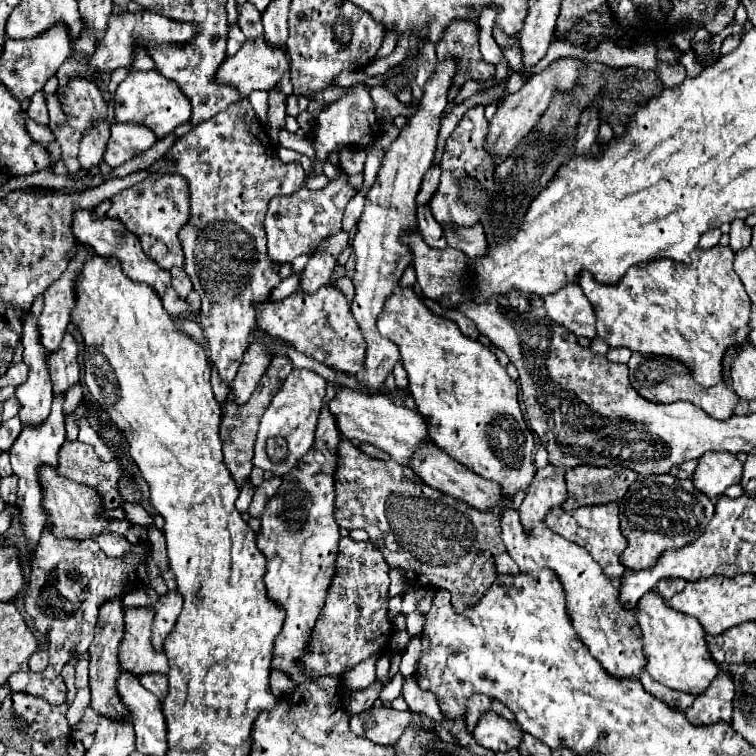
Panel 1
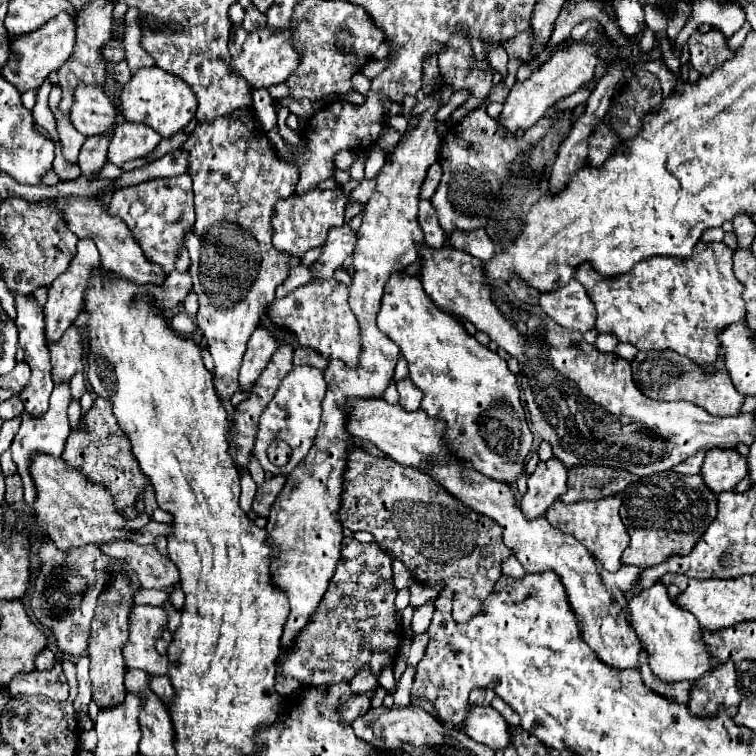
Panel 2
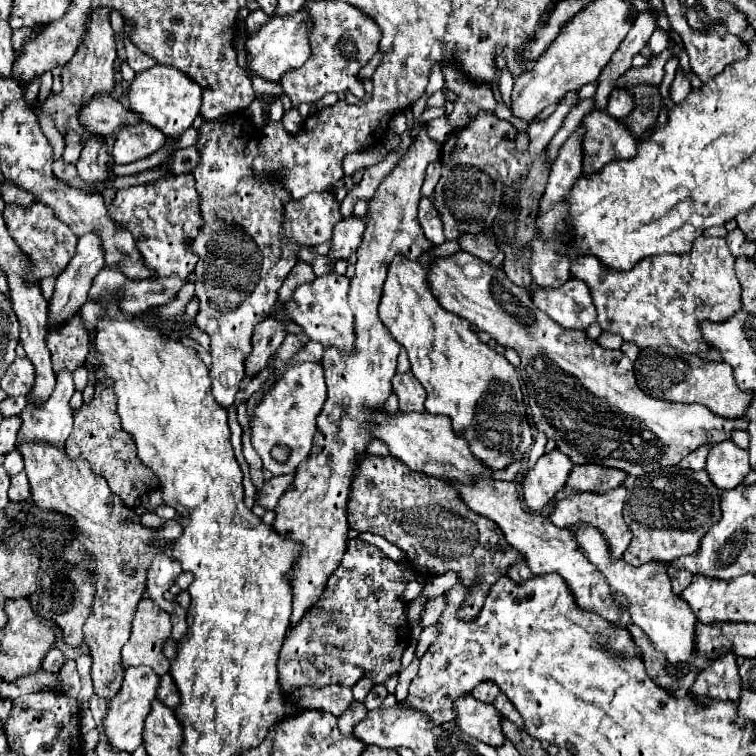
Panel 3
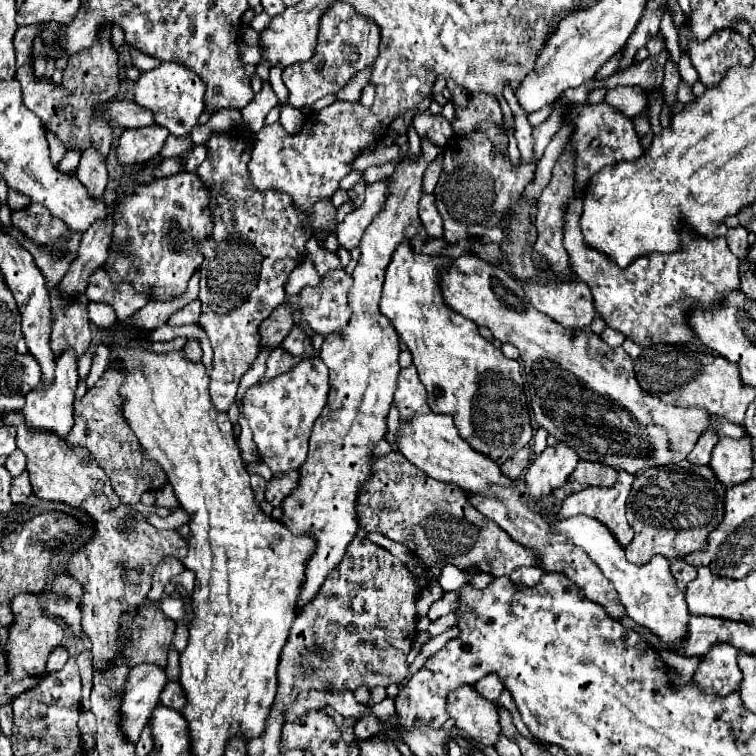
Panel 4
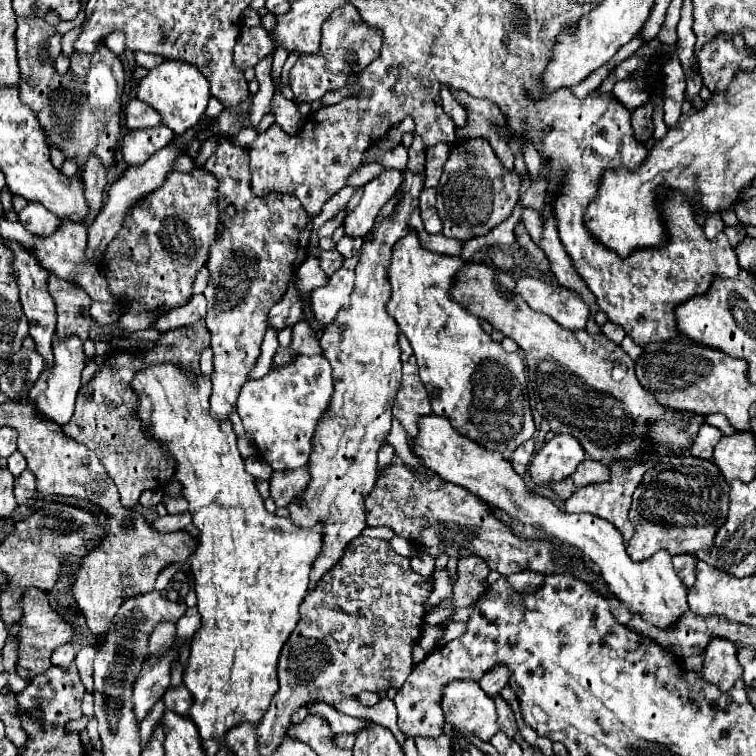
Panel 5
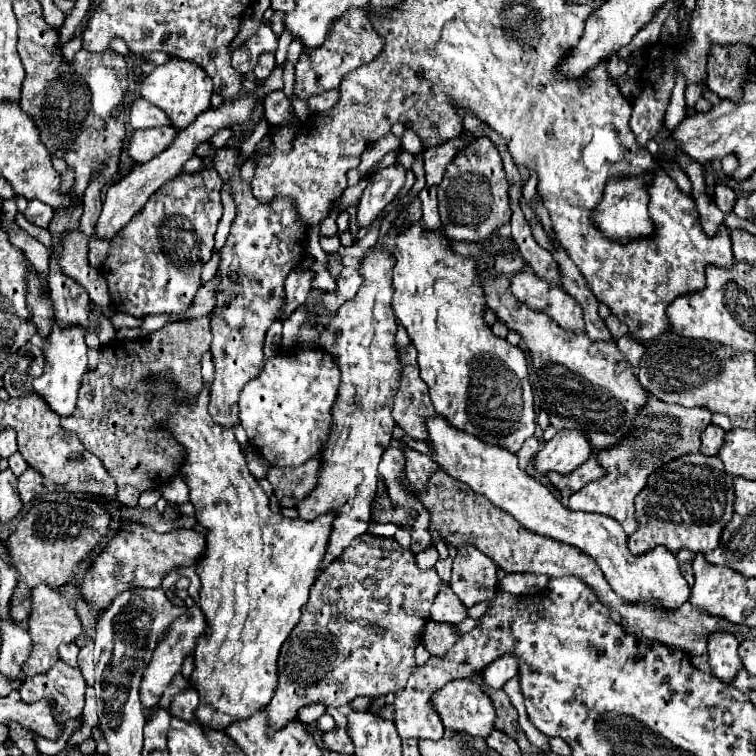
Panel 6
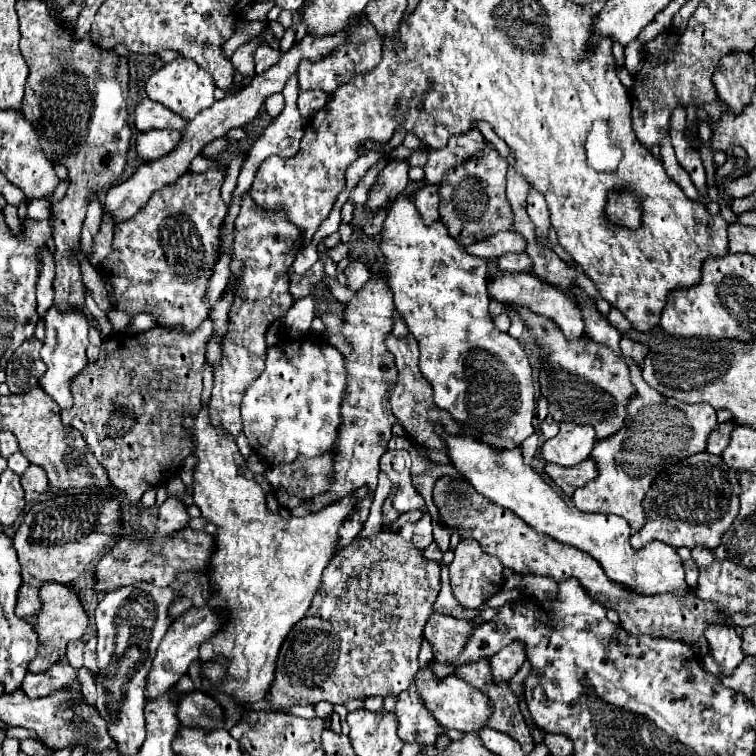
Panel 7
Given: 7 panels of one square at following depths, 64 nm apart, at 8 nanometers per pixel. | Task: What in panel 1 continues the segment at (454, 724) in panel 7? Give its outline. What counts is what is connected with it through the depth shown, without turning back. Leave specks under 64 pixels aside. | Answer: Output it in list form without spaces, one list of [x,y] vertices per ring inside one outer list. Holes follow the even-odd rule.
[[[488,710],[488,712],[482,712],[476,728],[472,730],[472,736],[480,746],[492,752],[502,752],[502,750],[518,748],[522,730],[518,724],[512,724],[502,716],[498,716],[496,712]]]

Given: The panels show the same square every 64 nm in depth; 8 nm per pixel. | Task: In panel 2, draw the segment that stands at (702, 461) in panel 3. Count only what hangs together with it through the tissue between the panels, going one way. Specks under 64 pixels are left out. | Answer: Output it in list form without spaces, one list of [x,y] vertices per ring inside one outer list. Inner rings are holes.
[[[706,450],[696,452],[694,456],[686,458],[686,460],[684,460],[684,462],[680,462],[678,466],[674,466],[674,470],[676,470],[676,472],[680,470],[680,474],[698,474],[698,472],[700,472],[700,468],[702,468],[704,454],[706,454]]]

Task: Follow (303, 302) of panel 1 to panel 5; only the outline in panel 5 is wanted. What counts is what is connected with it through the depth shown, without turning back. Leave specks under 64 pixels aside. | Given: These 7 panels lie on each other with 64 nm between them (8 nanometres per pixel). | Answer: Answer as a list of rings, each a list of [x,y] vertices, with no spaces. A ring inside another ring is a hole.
[[[340,268],[330,276],[330,282],[324,288],[316,288],[310,292],[312,312],[318,322],[330,324],[334,322],[340,308],[348,306],[348,300],[354,292],[354,272]]]

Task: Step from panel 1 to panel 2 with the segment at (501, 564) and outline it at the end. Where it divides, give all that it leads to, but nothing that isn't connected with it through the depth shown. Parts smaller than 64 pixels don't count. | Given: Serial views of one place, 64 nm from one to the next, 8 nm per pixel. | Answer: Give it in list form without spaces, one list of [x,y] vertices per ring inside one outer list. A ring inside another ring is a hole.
[[[510,556],[508,560],[504,560],[502,572],[504,572],[504,576],[510,576],[510,578],[524,578],[524,576],[526,576],[526,570],[524,570],[522,564],[516,560],[516,556]]]

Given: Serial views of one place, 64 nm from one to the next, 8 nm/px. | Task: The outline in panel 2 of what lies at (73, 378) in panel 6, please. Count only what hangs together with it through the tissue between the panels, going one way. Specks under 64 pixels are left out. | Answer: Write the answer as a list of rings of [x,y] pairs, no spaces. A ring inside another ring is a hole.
[[[60,382],[56,384],[52,396],[50,396],[50,408],[42,414],[42,416],[32,416],[32,414],[22,414],[22,426],[18,430],[18,434],[14,436],[14,442],[12,442],[12,458],[16,460],[18,464],[18,474],[22,476],[24,480],[24,502],[32,508],[34,504],[34,498],[36,498],[36,488],[34,488],[34,482],[28,474],[28,464],[30,464],[30,458],[32,454],[36,452],[48,452],[52,456],[60,456],[64,452],[64,444],[66,444],[66,438],[70,436],[70,420],[68,420],[68,404],[70,404],[70,382]]]

